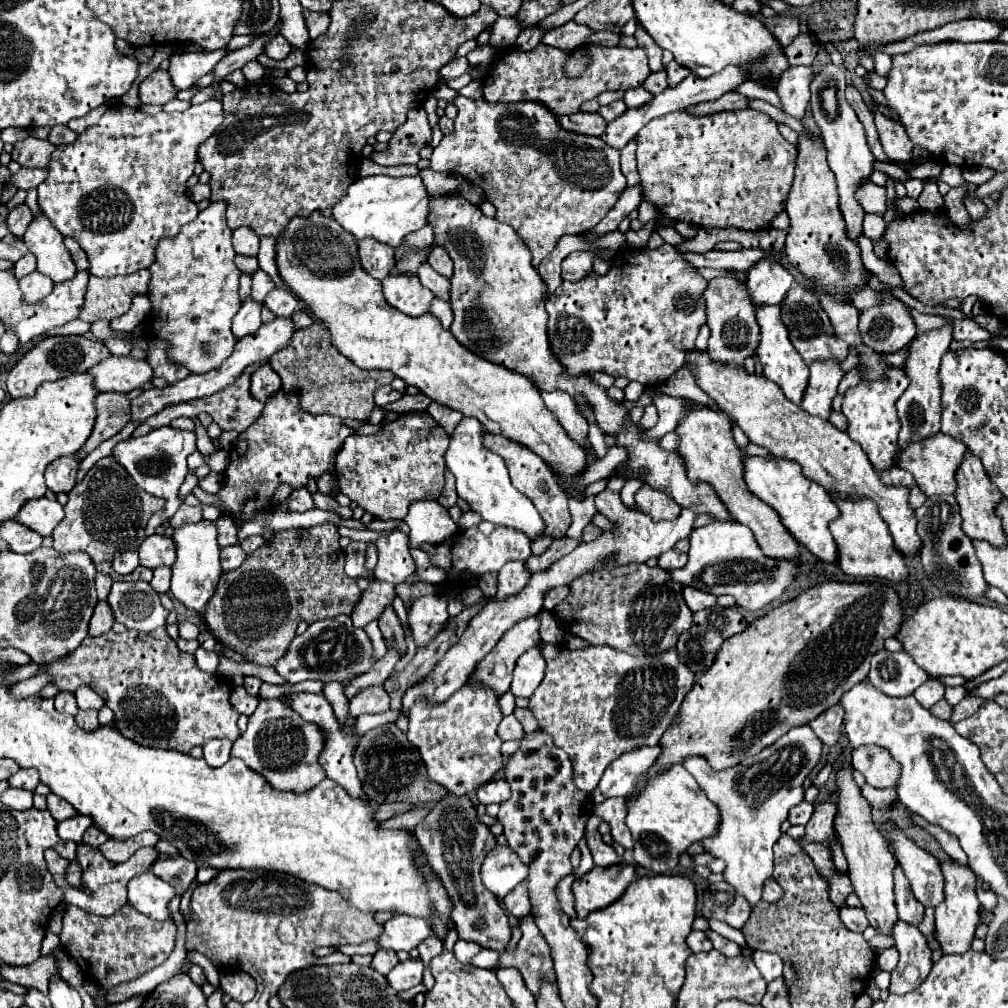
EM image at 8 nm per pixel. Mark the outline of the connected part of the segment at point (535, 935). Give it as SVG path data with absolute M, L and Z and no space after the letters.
M532 912L520 918L520 930L522 938L518 942L518 948L514 952L504 952L500 956L500 966L518 968L522 972L526 988L532 994L538 994L538 982L542 982L542 978L554 978L550 946L542 938L536 926L536 916Z

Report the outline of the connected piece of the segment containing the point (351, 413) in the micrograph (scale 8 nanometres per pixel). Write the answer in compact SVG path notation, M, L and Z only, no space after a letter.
M312 324L304 330L296 330L292 334L290 346L278 350L276 354L270 356L270 366L278 372L282 378L282 388L284 390L300 390L300 406L302 410L310 414L330 414L338 418L356 418L356 420L366 420L374 408L374 392L380 386L386 386L392 382L392 374L386 370L362 370L354 366L348 358L344 358L332 344L326 334L326 330L320 324Z

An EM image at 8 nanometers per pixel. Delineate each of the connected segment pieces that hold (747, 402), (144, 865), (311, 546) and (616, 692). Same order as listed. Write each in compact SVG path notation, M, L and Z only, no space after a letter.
M692 348L686 354L686 368L692 372L696 384L716 402L716 406L742 428L752 444L768 448L774 456L798 462L804 474L814 482L818 480L828 492L834 490L840 496L872 498L882 520L888 524L896 548L902 554L918 554L920 538L916 534L914 510L908 506L908 490L902 486L896 488L882 484L862 446L858 446L858 442L854 442L846 432L836 430L830 422L806 414L800 406L786 400L782 390L764 376L748 374L744 366L712 360L708 350L700 352Z
M84 842L78 844L76 862L82 868L82 886L88 890L86 892L86 890L80 890L80 888L74 888L74 886L68 884L66 874L68 874L70 860L62 858L54 849L46 850L47 866L50 868L50 872L54 874L54 882L64 890L64 902L74 904L74 906L82 908L84 912L90 912L90 914L96 914L96 916L112 916L114 912L118 912L126 904L126 882L132 876L138 876L138 874L146 872L150 868L150 864L156 860L156 856L158 856L158 850L142 848L134 856L130 856L124 864L112 864L100 854L98 848L94 848L90 844L84 844Z
M334 524L286 530L250 554L238 570L224 572L204 610L212 636L256 666L276 666L294 640L300 620L312 624L340 614L350 616L362 590L354 578L344 574L344 550L338 540Z
M538 644L546 658L546 676L540 688L532 694L530 710L538 720L538 726L544 734L550 734L554 744L570 754L574 764L574 784L586 796L590 796L604 770L622 754L638 746L656 746L664 732L678 718L680 704L686 692L694 686L694 674L682 666L676 650L668 650L658 658L630 658L608 646L588 646L584 650L568 650L562 644Z

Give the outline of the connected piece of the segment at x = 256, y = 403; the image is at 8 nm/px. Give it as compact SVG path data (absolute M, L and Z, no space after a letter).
M254 364L248 366L248 368L236 378L236 382L234 382L232 386L226 386L226 390L220 390L218 394L212 394L210 398L196 398L194 402L180 402L180 404L166 406L162 412L154 414L154 418L148 418L146 422L142 422L142 424L134 430L132 438L144 436L144 434L148 434L150 430L156 430L156 428L160 428L160 426L166 426L166 424L170 424L170 422L172 422L174 418L178 418L178 416L192 418L192 416L198 416L200 412L208 412L208 414L214 418L214 422L218 422L218 424L222 426L222 430L236 430L236 432L246 430L246 428L250 426L250 422L254 422L254 418L258 418L258 414L262 412L262 406L264 406L260 400L256 400L256 398L250 394L250 374L254 372L254 368L256 368Z

